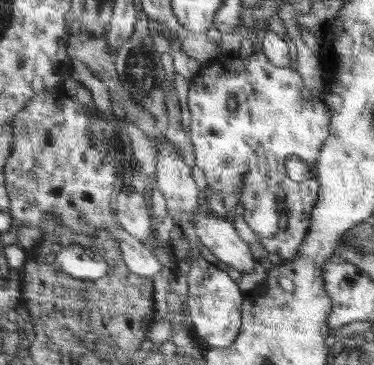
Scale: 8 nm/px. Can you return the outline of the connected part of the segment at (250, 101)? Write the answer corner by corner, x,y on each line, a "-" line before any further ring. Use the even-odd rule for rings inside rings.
258,52
258,54
253,53
248,58
250,58
250,70
244,70
244,68
242,68
242,70
228,70
228,68
226,68
226,66
224,66
222,62
216,62
216,64
212,64
212,66
208,66
208,68
204,68
204,70
202,70
202,72
200,72
198,76
196,77
194,76
194,81
190,83
190,88
188,90
188,96
186,96
186,98
188,99
188,108
191,114
191,141
193,144
193,149
195,150
195,164
204,173
205,175
204,180
207,181
207,185
210,186
214,194
220,194
220,196
222,196
223,199
228,198
229,196
232,196
232,195
236,196
236,198
240,198
240,202
242,202
242,206
246,208
246,211
244,211
242,215
243,219
246,221
246,224
257,234
257,237
259,238
259,243
262,244
262,246
264,246
265,250
268,253
276,253
278,254
278,256
281,256
283,259
292,260
296,255
299,255
300,245
303,245
303,242
306,241
308,229
311,228
311,214
312,212
314,212
314,208
316,204
318,204
319,179
313,176
314,174
316,174
316,171
314,171
314,166
316,166
316,162
319,161
320,149
323,146
323,142
327,140
328,133
330,133
331,111
330,111
330,108
328,108
326,104
322,102
321,97
310,97
308,98
308,100
304,100
304,98
302,98
302,94
300,94
300,90
302,90
302,88
305,88
306,84
302,84
302,79
303,79
302,75
299,72
296,72
296,70
294,69
292,65
289,67
275,66
275,64
271,63
270,60
267,58
267,56
264,56
262,52
-
231,98
234,99
236,103
238,103
237,108
232,111
230,111
227,107
227,101
228,99
231,99
-
292,156
298,157
298,159
304,161
304,164
308,165
308,167
311,169
311,175
313,176
312,178
308,180
303,180
302,182
298,182
298,181
292,180
286,174
286,168
285,168
286,159
-
274,200
283,200
283,204
285,204
285,208
287,208
287,225
284,230
278,230
278,224
279,224
281,214
278,212
277,202

